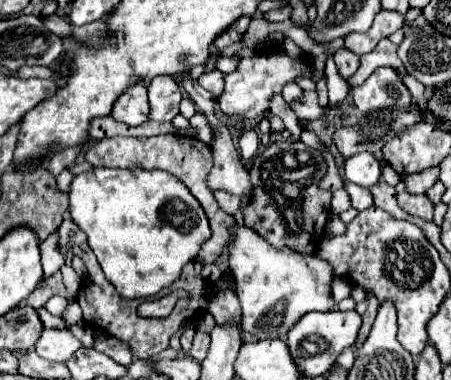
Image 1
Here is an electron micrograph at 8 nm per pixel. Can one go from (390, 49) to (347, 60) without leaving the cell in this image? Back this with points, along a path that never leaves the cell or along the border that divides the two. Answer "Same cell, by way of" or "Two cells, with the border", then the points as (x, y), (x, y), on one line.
Two cells, with the border (347, 81), (358, 71), (358, 68), (360, 67), (360, 55)

